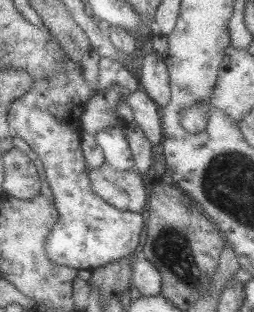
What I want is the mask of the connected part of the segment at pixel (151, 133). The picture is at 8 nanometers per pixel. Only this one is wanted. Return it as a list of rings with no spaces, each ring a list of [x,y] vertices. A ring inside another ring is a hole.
[[[138,88],[126,95],[125,103],[132,111],[133,122],[142,129],[145,137],[158,148],[163,138],[159,106],[142,89]]]

